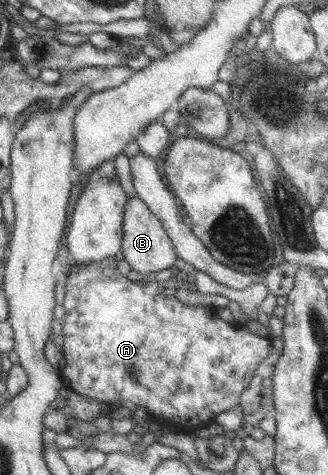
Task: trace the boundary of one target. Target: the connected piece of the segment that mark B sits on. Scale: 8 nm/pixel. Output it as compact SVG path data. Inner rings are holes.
M127 196L127 202L123 206L123 224L121 224L121 253L123 260L129 264L129 268L140 273L144 277L152 277L156 271L171 268L175 264L175 251L165 235L159 220L147 209L137 196Z

